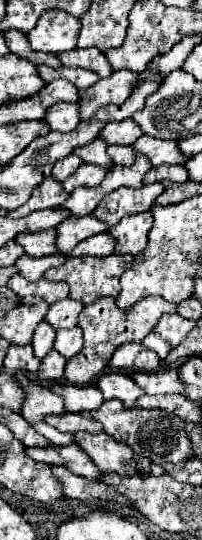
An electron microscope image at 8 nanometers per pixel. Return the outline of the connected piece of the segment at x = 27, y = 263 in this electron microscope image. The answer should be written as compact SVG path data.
M24 254L24 256L20 256L20 258L16 260L16 266L18 266L18 270L20 270L20 274L22 274L24 278L36 282L36 280L40 280L40 278L44 276L44 272L46 272L48 268L62 266L64 262L66 262L66 256L62 256L62 254L60 254L60 256L58 256L58 254L54 254L54 256L44 256L44 258L32 258L32 256Z

